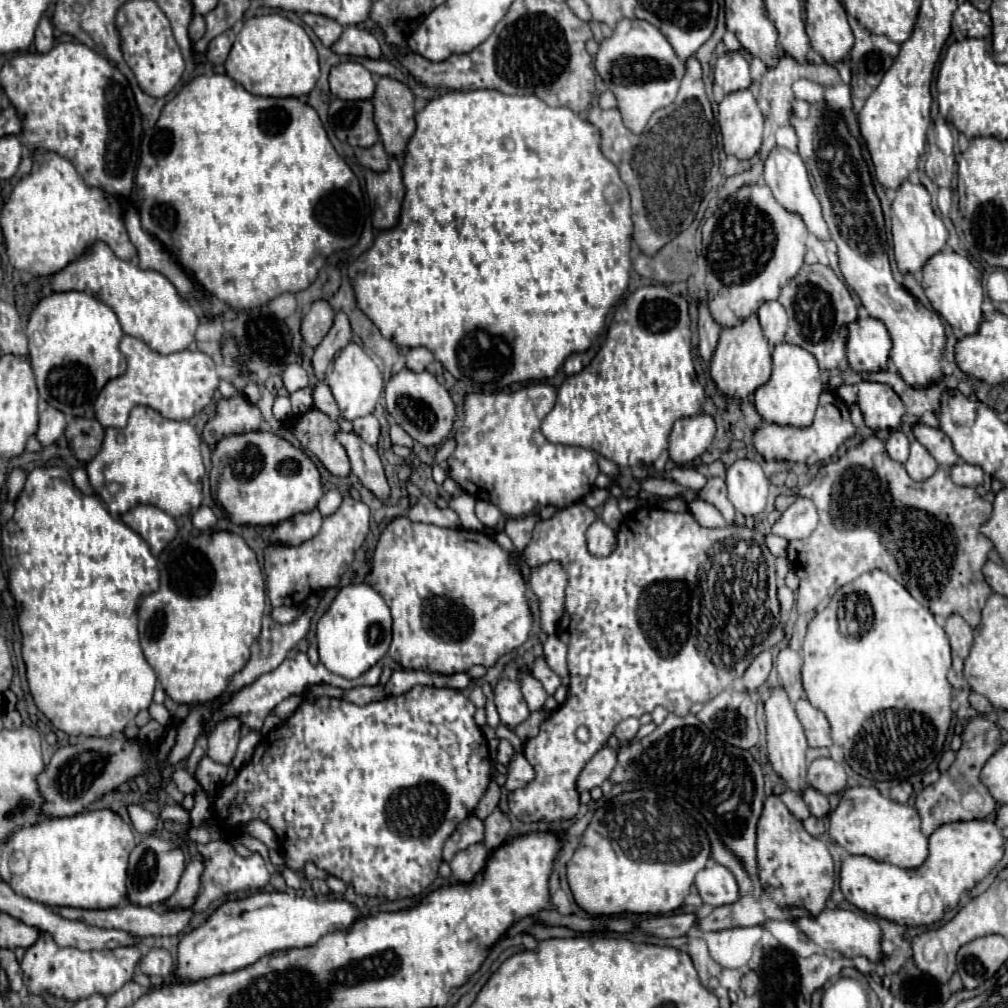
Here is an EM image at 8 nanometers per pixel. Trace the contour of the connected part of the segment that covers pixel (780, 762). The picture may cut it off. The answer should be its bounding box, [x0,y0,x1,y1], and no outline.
[764,687,808,793]

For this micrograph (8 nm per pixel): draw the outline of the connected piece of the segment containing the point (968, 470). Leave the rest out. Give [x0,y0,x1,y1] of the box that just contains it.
[950,463,984,487]

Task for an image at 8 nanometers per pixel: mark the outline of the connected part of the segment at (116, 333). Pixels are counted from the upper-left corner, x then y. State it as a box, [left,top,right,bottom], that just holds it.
[26,291,126,417]

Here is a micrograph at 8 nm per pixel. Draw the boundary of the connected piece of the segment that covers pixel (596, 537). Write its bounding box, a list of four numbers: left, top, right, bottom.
[586,517,616,557]

